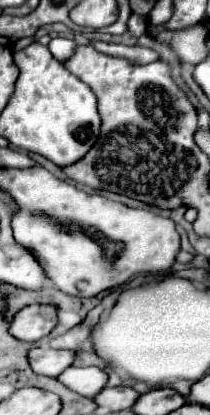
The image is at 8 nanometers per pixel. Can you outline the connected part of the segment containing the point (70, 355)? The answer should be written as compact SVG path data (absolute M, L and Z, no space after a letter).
M32 348L28 352L30 368L36 374L56 378L64 368L68 368L74 360L74 352L68 350L52 350L52 348Z

